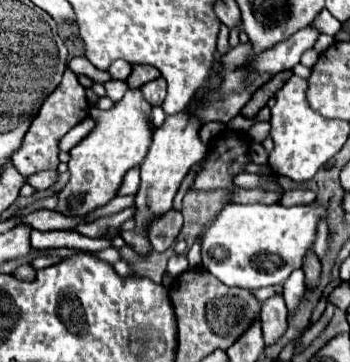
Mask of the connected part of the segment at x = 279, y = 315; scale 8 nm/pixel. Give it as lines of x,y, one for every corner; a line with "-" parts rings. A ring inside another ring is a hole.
276,293
262,303
260,317
262,317
262,331
264,331
266,345
272,345
284,333
286,315
288,315
288,309
282,293

